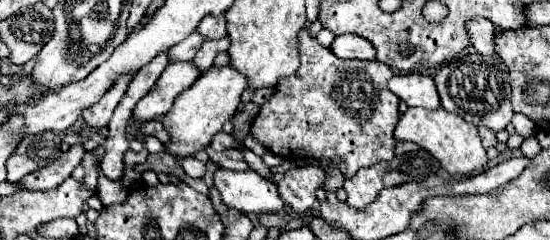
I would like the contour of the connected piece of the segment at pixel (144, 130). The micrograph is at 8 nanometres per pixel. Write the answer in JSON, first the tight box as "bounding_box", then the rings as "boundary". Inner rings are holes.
{"bounding_box":[137,121,170,144],"boundary":[[[149,121],[143,123],[137,133],[139,132],[141,134],[145,134],[146,136],[154,136],[163,144],[167,144],[170,140],[168,132],[159,121]]]}

